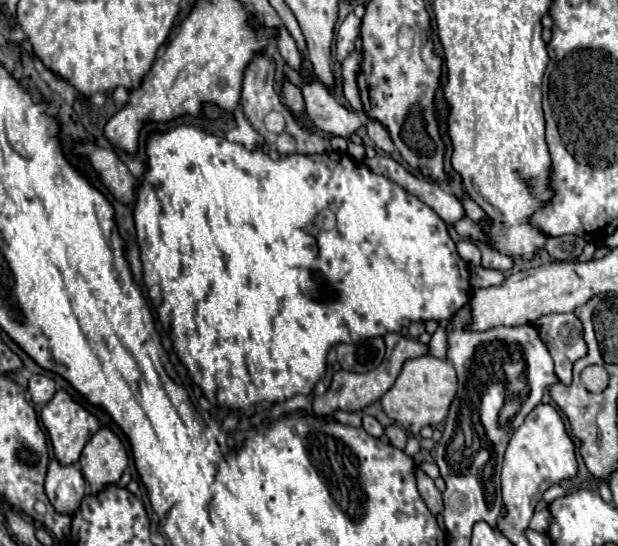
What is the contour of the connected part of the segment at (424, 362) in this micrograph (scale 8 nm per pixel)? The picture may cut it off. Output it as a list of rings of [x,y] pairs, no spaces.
[[[424,355],[418,359],[408,359],[398,375],[394,387],[380,399],[384,413],[398,425],[402,425],[408,433],[418,435],[424,425],[436,427],[448,417],[450,403],[456,399],[456,371],[450,361],[436,359],[432,355]]]

